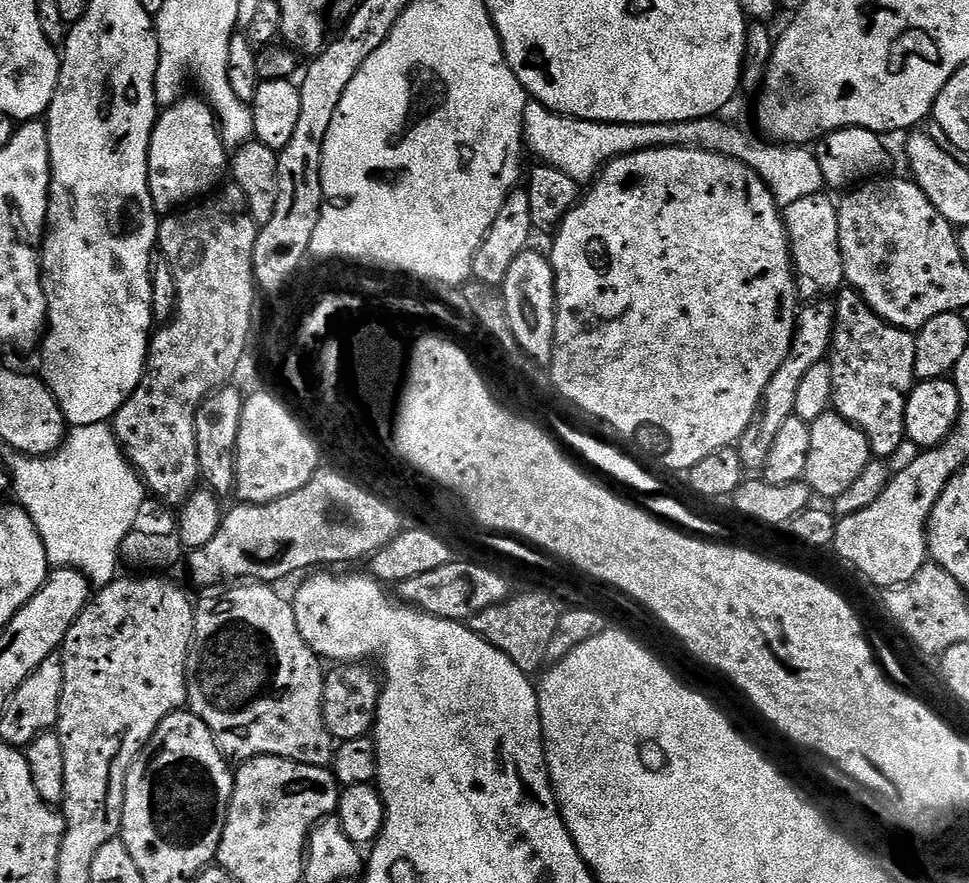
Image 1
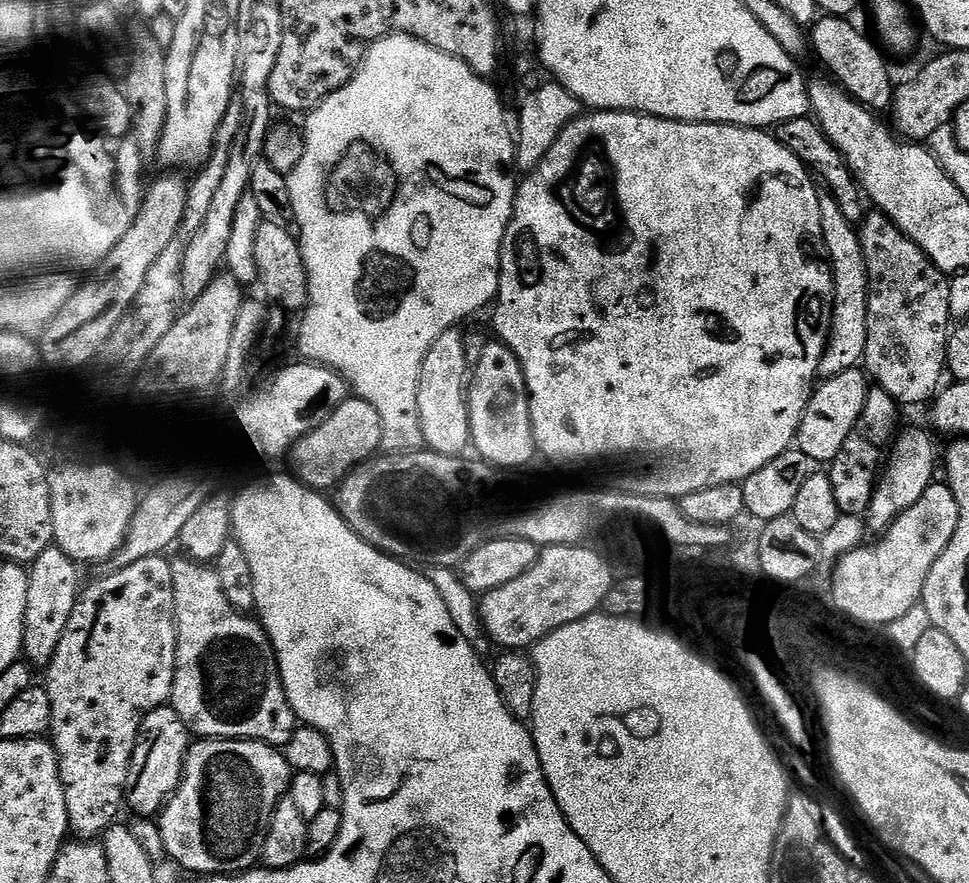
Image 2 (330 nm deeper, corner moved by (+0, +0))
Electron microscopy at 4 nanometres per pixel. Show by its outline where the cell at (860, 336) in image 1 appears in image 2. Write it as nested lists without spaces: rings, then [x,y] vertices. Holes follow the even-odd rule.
[[[879,386],[869,387],[862,418],[858,418],[854,430],[850,430],[846,442],[842,442],[838,458],[834,458],[827,469],[830,482],[834,486],[834,502],[838,502],[843,515],[863,517],[867,513],[874,498],[876,482],[880,479],[888,453],[891,452],[898,429],[901,427],[900,412],[901,405],[897,404],[889,392]]]

